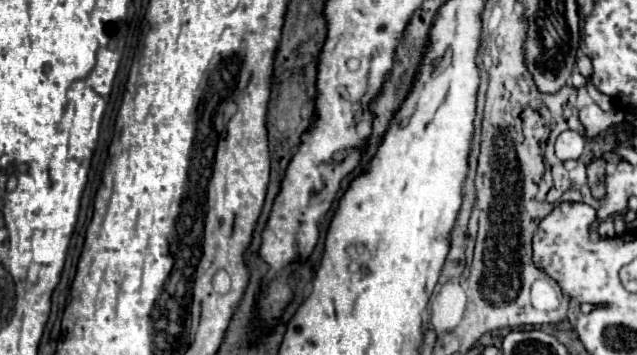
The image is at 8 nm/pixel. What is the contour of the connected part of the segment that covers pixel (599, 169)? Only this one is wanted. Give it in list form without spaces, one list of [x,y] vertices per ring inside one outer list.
[[[592,159],[588,163],[588,185],[592,189],[592,195],[596,199],[604,197],[604,177],[606,177],[606,161],[604,159]]]

